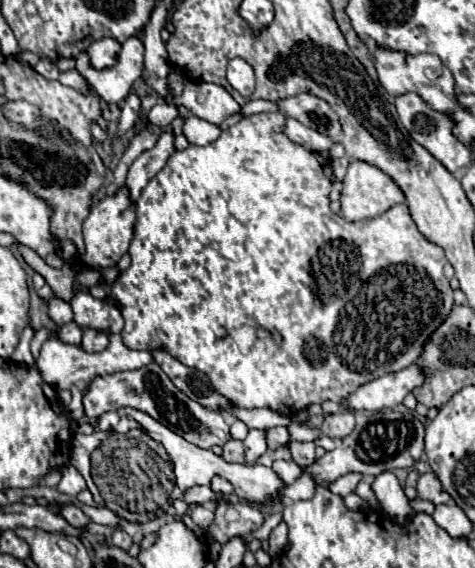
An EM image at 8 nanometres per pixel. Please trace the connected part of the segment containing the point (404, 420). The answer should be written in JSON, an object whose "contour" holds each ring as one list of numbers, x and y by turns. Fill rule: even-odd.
{"contour":[[386,409,378,413,356,413,356,427,354,431,342,439,342,445,334,451,324,453,312,465,302,469,294,461,274,461,272,469,282,479,284,485,292,485,302,473,306,471,316,485,334,483,338,477,346,473,360,473,360,475,380,475,382,471,392,471,396,467,412,467,424,453,424,423,418,419,414,411,408,409]]}

